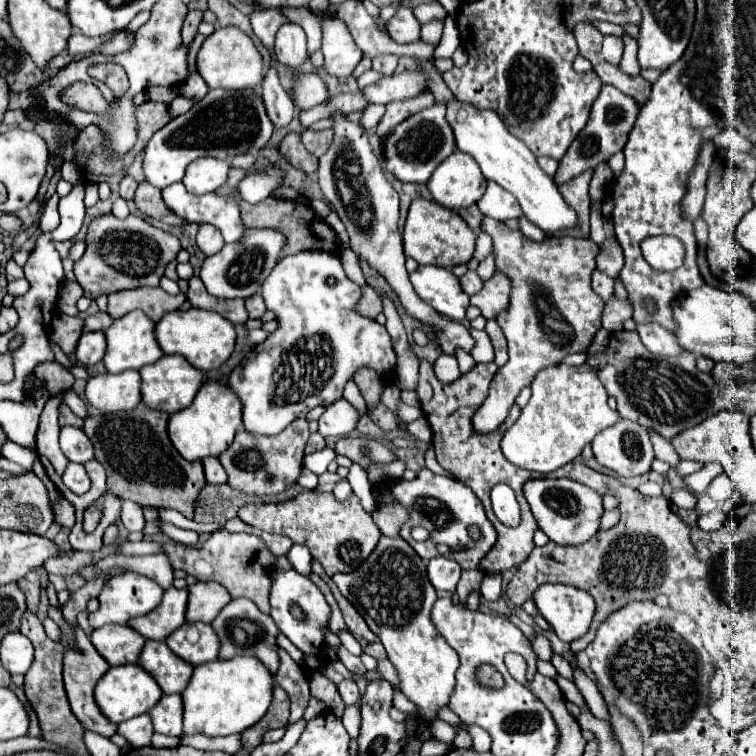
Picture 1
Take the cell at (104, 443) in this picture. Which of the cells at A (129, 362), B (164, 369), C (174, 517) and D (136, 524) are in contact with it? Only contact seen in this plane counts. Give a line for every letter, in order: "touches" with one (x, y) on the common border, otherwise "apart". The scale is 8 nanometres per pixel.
A: apart
B: touches (155, 409)
C: touches (178, 512)
D: touches (134, 502)

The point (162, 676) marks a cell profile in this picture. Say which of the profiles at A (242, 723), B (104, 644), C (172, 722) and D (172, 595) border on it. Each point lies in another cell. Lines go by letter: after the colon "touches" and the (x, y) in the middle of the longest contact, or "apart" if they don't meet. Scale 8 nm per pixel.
A: touches (188, 680)
B: touches (140, 651)
C: touches (172, 693)
D: touches (155, 640)

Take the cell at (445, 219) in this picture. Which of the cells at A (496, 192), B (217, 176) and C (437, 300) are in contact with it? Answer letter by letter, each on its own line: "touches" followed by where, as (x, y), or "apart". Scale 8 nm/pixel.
A: apart
B: apart
C: touches (435, 264)

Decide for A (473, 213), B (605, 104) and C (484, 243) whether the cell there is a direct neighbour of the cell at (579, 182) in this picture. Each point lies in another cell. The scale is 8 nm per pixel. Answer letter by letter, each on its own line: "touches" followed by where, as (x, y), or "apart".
A: apart
B: touches (578, 174)
C: apart

